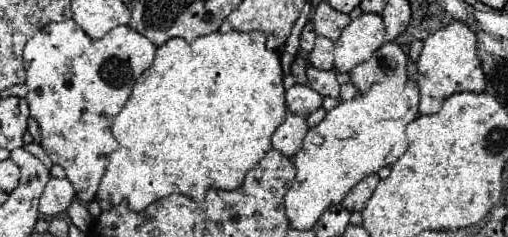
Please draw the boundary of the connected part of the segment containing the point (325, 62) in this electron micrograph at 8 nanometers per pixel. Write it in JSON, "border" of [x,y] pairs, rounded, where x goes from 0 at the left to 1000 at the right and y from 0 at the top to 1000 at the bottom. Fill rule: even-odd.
{"border":[[[626,152],[622,160],[622,186],[618,186],[618,211],[606,236],[610,270],[622,278],[622,287],[634,287],[634,295],[654,295],[657,287],[654,203],[657,203],[657,177],[654,169]]]}

